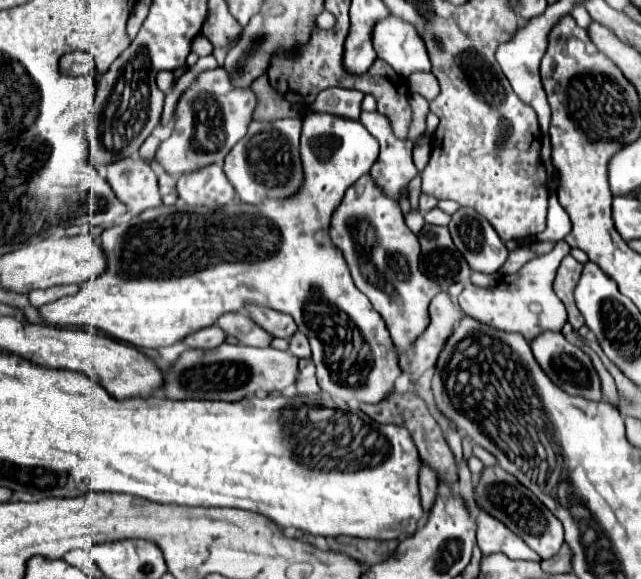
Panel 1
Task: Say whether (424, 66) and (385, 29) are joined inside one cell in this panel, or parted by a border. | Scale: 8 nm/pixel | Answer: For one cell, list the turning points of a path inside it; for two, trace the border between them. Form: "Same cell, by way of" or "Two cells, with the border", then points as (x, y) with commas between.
Same cell, by way of (406, 64)

